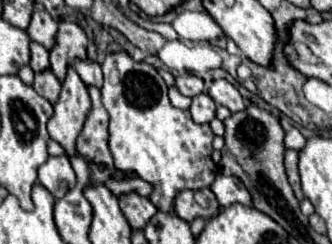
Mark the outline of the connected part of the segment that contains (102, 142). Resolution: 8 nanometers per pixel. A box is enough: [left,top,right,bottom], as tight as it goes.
[76,86,114,170]

